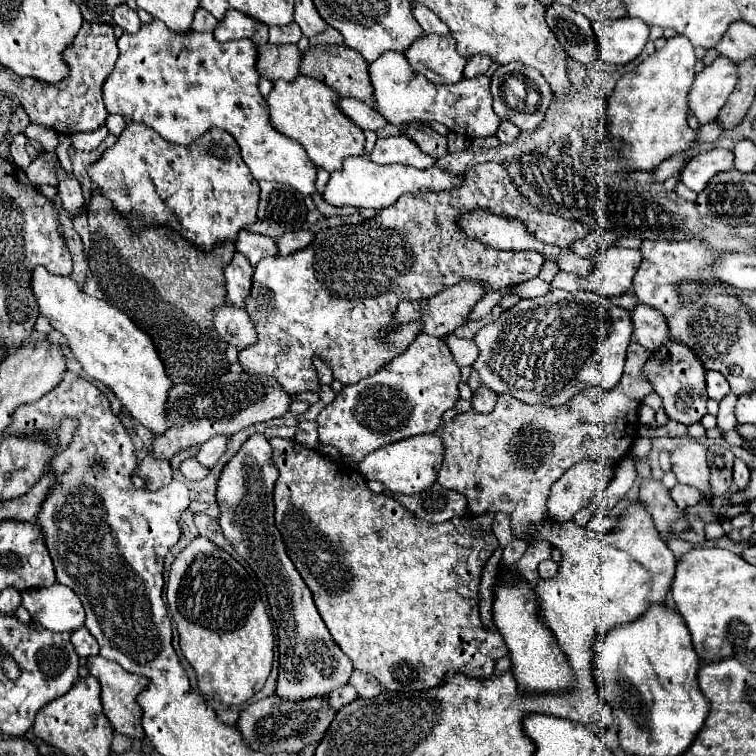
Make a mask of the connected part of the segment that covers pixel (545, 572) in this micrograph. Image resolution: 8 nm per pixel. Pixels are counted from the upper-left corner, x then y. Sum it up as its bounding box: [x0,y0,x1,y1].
[539,559,559,579]

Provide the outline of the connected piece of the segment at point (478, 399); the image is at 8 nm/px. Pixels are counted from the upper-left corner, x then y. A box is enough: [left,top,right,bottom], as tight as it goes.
[471,387,497,413]

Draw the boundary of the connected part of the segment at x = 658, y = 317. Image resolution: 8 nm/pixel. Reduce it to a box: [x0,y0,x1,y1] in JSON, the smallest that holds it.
[629,303,669,351]

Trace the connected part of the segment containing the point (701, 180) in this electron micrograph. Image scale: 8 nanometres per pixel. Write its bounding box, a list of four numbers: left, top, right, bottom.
[681,149,733,193]

